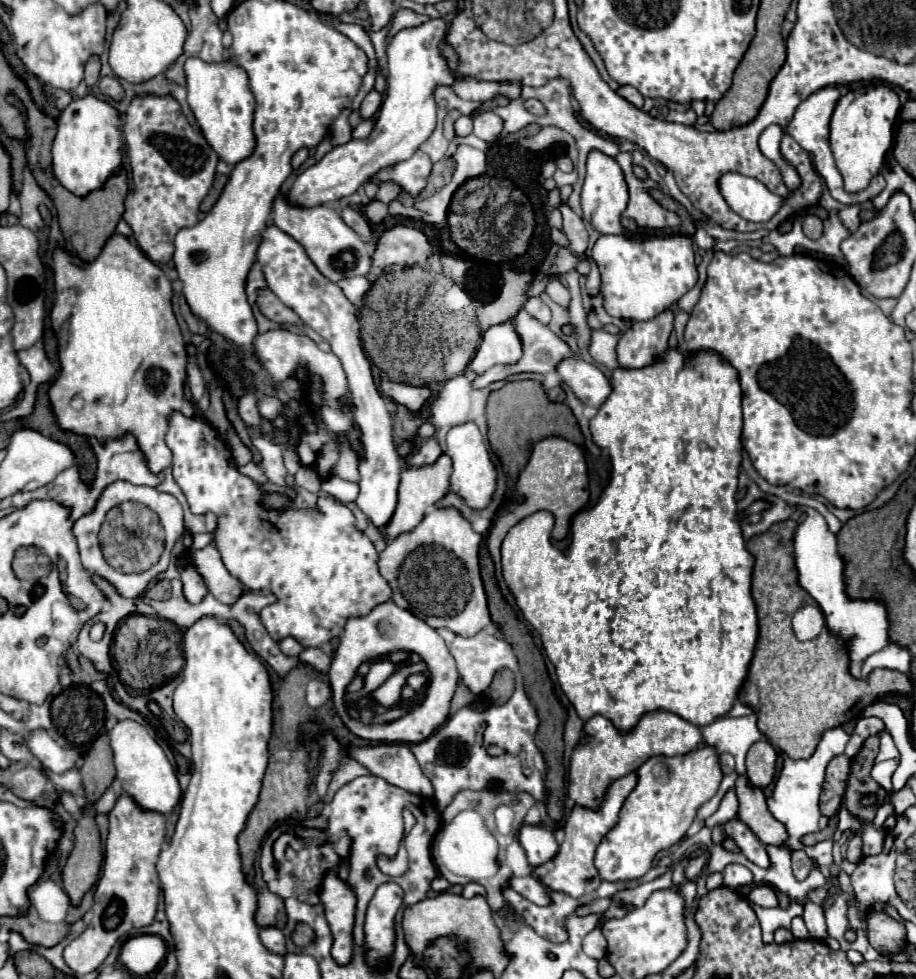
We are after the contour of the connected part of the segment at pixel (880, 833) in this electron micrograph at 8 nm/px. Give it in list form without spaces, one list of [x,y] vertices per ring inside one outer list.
[[[869,823],[861,831],[861,839],[863,839],[863,855],[877,855],[883,851],[885,829],[877,829],[873,823]]]

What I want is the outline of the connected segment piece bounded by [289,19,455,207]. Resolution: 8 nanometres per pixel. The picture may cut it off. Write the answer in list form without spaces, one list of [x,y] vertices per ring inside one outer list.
[[[429,19],[419,27],[401,29],[387,47],[387,91],[385,101],[377,113],[373,131],[367,139],[351,139],[345,145],[333,147],[317,165],[297,175],[289,189],[289,203],[301,207],[315,207],[337,201],[357,191],[359,185],[369,181],[381,169],[389,169],[399,161],[409,159],[435,129],[435,99],[433,93],[439,85],[453,85],[455,73],[449,69],[447,59],[441,55],[441,41],[445,23]]]

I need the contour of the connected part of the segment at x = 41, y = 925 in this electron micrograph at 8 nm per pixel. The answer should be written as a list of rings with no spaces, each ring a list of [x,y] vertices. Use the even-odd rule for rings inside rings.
[[[29,909],[29,913],[25,917],[9,919],[9,929],[21,933],[23,939],[31,945],[51,947],[51,945],[57,945],[67,935],[69,923],[67,921],[47,923],[33,909]]]

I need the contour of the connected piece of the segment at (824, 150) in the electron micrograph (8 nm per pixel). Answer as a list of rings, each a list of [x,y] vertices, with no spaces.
[[[825,87],[825,89],[817,91],[817,93],[813,93],[811,97],[807,97],[807,99],[797,107],[795,117],[793,117],[793,121],[789,123],[789,127],[787,127],[787,133],[811,155],[813,165],[815,165],[815,169],[819,171],[819,175],[823,177],[823,181],[825,181],[829,193],[833,195],[833,199],[837,199],[837,201],[841,201],[841,203],[845,203],[845,205],[865,203],[865,201],[873,199],[875,195],[879,195],[879,193],[885,189],[885,179],[883,179],[881,175],[873,177],[871,183],[869,183],[869,187],[863,189],[863,191],[859,191],[859,193],[847,193],[847,191],[843,189],[843,179],[841,179],[841,173],[839,173],[837,167],[835,167],[833,153],[831,153],[831,147],[829,147],[829,121],[831,121],[831,115],[833,115],[833,109],[835,109],[839,97],[841,97],[841,93],[839,93],[837,87]]]

